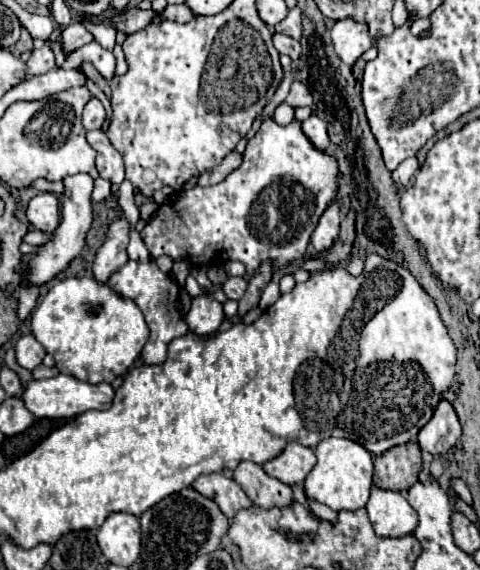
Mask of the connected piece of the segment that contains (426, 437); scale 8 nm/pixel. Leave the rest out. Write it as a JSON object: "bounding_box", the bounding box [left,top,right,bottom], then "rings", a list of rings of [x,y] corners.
{"bounding_box":[417,400,461,456],"rings":[[[443,400],[435,408],[435,414],[427,422],[427,426],[423,426],[423,430],[419,430],[417,442],[423,452],[441,456],[455,446],[459,436],[461,436],[459,418],[457,418],[453,406],[447,400]]]}

